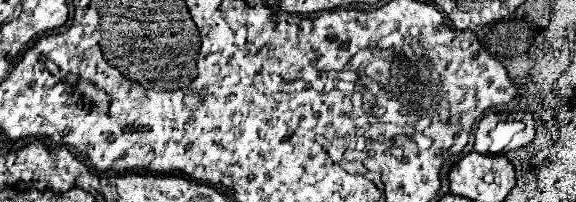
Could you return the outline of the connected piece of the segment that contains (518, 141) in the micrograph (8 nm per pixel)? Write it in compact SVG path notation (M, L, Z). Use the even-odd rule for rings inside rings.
M523 112L521 116L523 116L523 122L525 122L525 130L513 136L513 140L511 140L511 144L505 148L505 152L507 152L507 150L513 150L513 148L527 146L527 144L533 140L533 136L535 136L535 120L533 120L533 114Z

